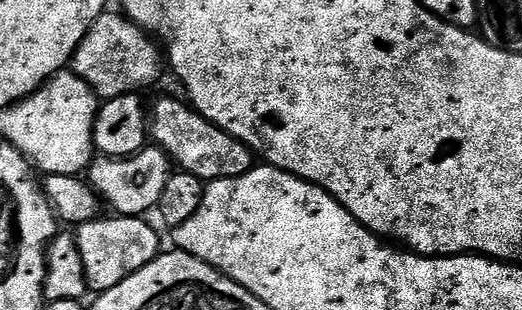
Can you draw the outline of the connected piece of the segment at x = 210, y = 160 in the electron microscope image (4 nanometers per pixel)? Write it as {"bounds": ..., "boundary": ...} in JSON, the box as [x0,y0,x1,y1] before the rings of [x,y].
{"bounds":[149,99,253,181],"boundary":[[[159,99],[155,108],[150,108],[149,135],[159,148],[171,156],[182,170],[204,181],[236,179],[249,173],[253,166],[253,152],[237,137],[222,131],[180,99]]]}

